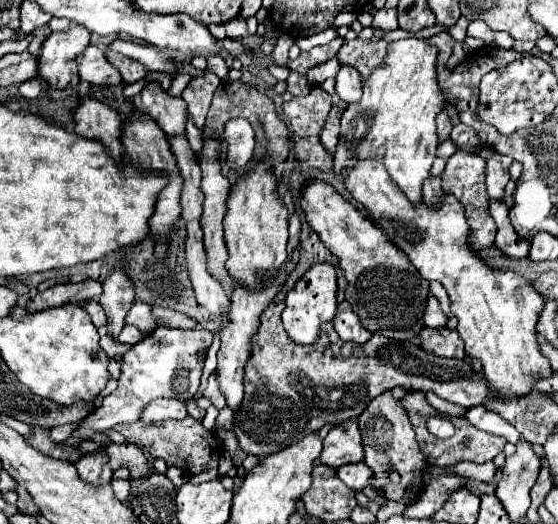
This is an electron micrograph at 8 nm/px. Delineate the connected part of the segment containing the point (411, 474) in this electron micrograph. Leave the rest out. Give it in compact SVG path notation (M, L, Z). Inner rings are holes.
M384 391L358 417L358 425L360 425L360 433L362 433L362 445L364 445L364 463L374 471L372 485L384 489L388 499L404 501L404 491L412 483L414 491L410 495L410 501L414 501L418 489L424 485L422 483L422 469L428 463L426 463L426 455L420 451L418 443L414 439L414 429L412 429L408 415L406 415L406 409L392 397L390 391ZM390 471L400 473L402 481L398 485L388 481L386 473L390 473Z

